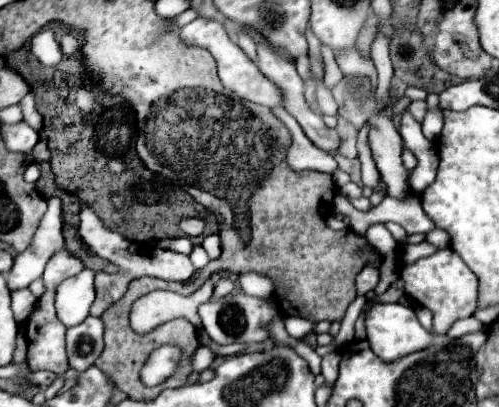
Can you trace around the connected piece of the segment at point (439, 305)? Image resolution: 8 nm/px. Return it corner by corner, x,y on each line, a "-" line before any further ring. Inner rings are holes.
451,248
437,251
429,258
399,266
399,278
405,282
405,294
433,312
435,334
445,334
455,320
469,318
477,310
479,278

